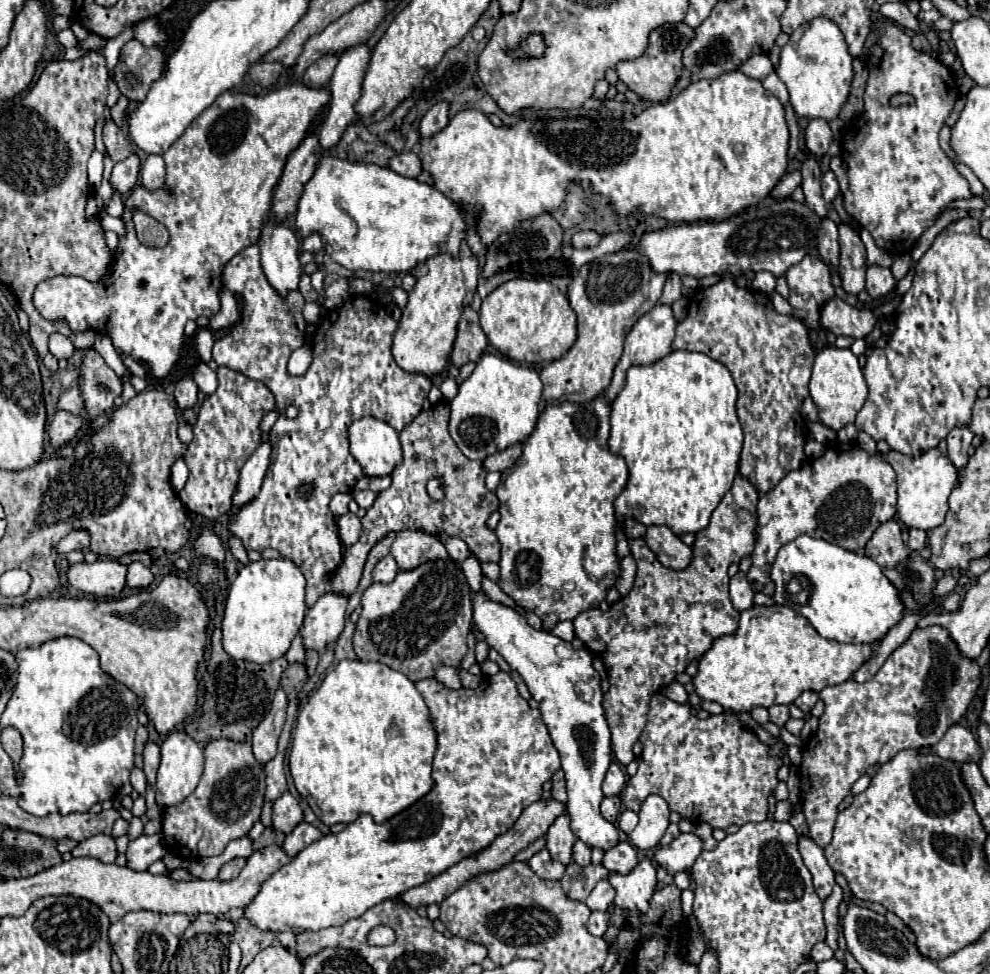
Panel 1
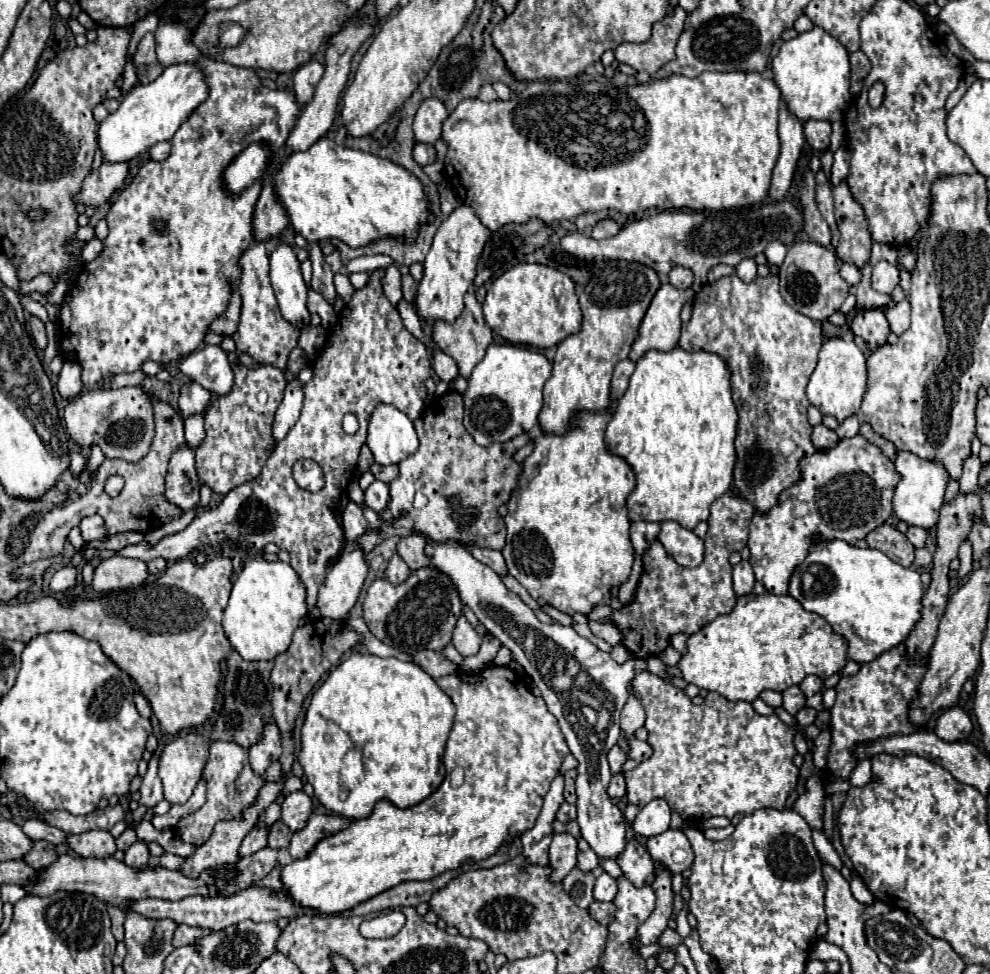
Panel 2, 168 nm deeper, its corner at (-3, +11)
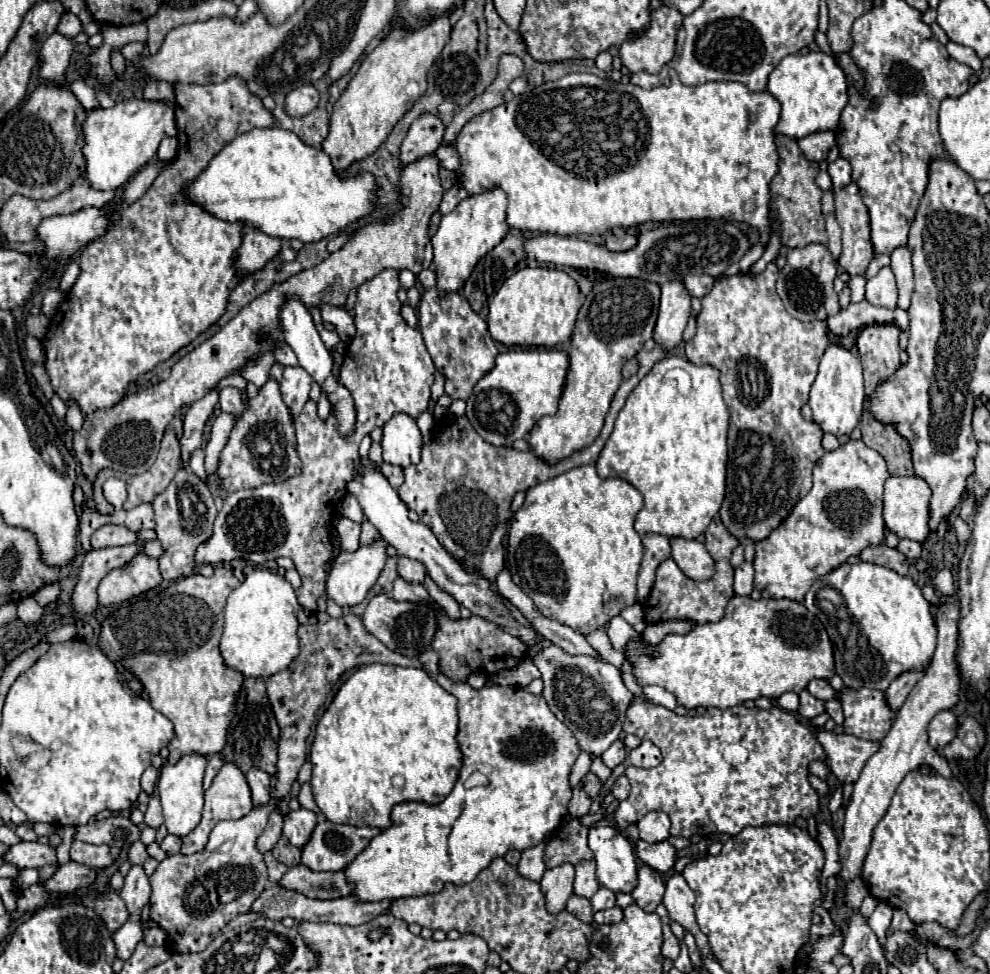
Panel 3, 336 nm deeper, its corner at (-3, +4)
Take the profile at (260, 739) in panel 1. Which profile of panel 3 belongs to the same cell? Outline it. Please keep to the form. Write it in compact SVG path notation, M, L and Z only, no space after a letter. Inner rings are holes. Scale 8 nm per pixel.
M252 767L252 771L246 773L250 791L252 791L252 803L254 807L262 807L270 801L270 791L272 791L272 779L270 775L264 775L264 771L260 771L258 767Z

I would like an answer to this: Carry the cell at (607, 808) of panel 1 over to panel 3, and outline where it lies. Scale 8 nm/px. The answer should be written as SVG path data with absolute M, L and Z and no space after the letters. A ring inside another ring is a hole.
M620 775L618 781L614 783L612 787L612 795L618 799L618 801L624 801L628 795L630 795L630 781L626 775Z

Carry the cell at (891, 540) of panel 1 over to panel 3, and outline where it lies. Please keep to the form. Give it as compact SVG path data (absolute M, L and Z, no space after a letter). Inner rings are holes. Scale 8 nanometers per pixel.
M884 543L882 545L876 545L876 547L866 547L860 553L860 561L884 565L884 567L896 571L898 575L906 575L908 573L908 559L900 551L890 549Z

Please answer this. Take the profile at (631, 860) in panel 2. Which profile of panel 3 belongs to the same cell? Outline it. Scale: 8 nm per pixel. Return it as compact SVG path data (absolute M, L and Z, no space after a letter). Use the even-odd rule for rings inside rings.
M642 865L638 871L638 885L636 891L632 891L632 897L640 909L646 913L654 913L656 907L662 903L666 885L662 881L662 875L648 865Z

